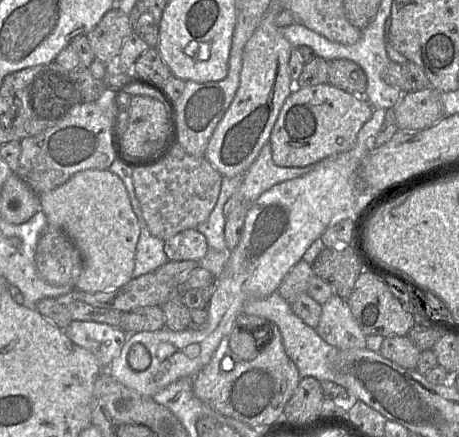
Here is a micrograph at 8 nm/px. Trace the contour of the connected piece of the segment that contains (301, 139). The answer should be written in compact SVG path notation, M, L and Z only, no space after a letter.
M328 82L304 88L294 87L271 132L269 143L274 163L280 167L306 167L349 150L373 110L364 96L346 92Z

